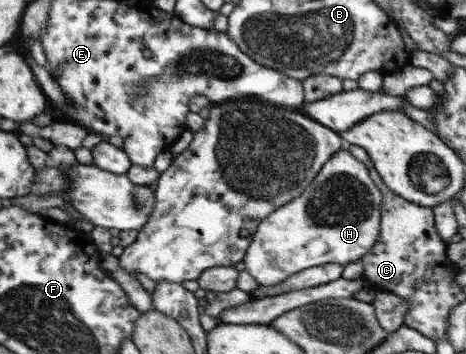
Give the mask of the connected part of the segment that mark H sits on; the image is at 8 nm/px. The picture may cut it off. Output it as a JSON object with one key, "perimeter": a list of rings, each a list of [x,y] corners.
{"perimeter":[[[338,150],[324,162],[310,187],[306,187],[306,191],[300,197],[276,209],[256,226],[241,261],[244,264],[244,271],[254,278],[257,285],[276,285],[302,269],[324,263],[334,263],[343,267],[352,262],[359,262],[379,237],[381,201],[382,194],[370,179],[366,166],[352,157],[348,150]]]}

